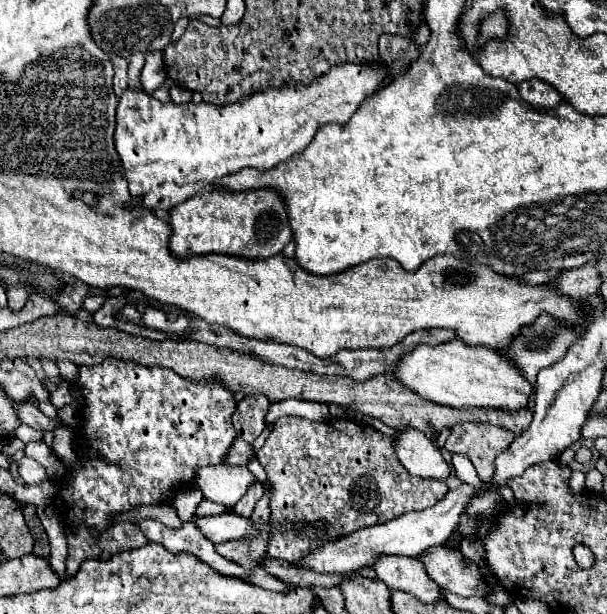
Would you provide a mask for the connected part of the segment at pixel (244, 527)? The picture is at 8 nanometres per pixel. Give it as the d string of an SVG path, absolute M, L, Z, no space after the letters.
M223 512L223 514L213 514L213 516L193 514L191 520L213 544L237 540L243 536L255 536L261 532L257 524L251 524L249 518L241 518L235 512Z

